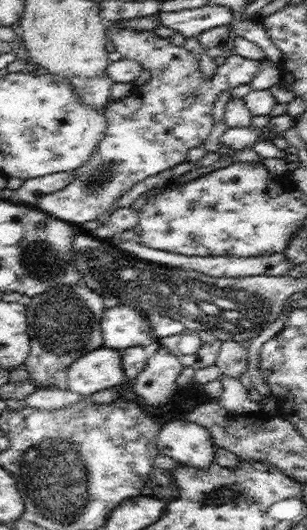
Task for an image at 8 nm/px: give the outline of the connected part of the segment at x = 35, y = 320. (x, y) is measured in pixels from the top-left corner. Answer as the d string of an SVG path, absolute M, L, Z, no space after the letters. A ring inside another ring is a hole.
M86 284L56 287L36 299L29 299L28 308L33 349L26 365L36 385L54 387L56 372L68 372L83 356L105 346L103 320L109 308L103 294Z

